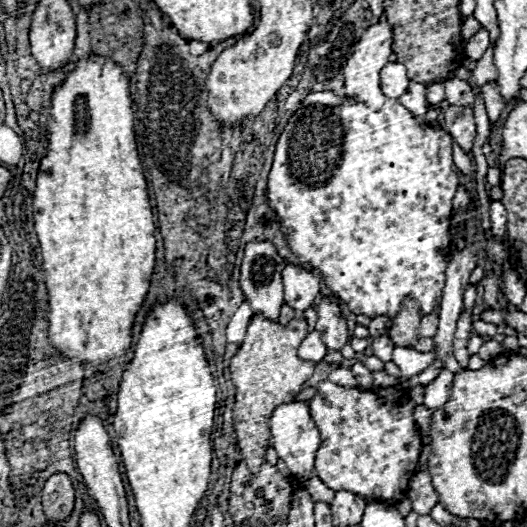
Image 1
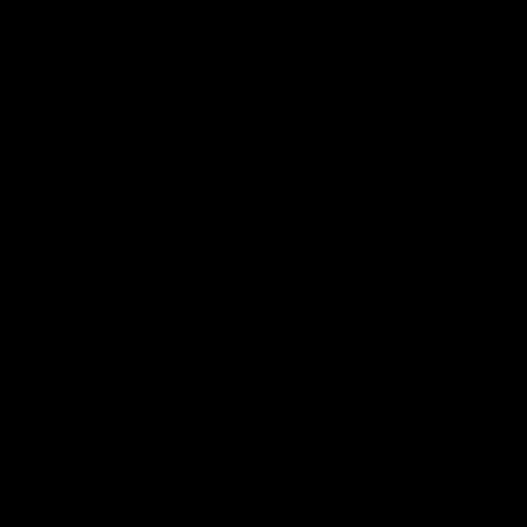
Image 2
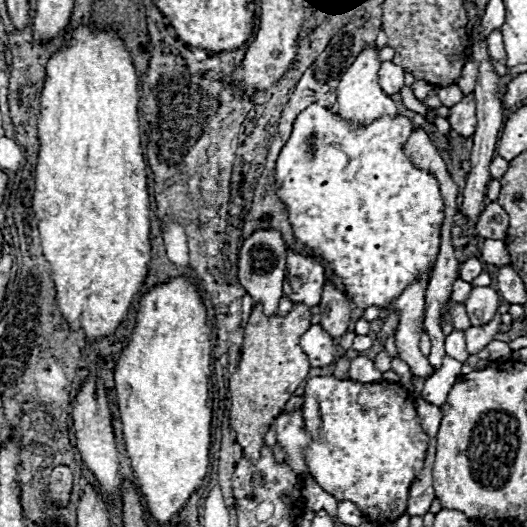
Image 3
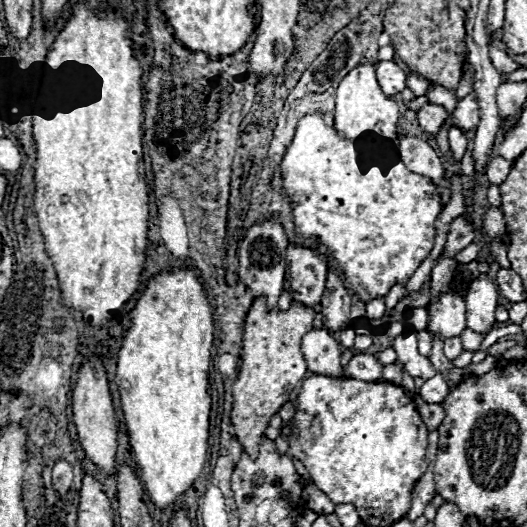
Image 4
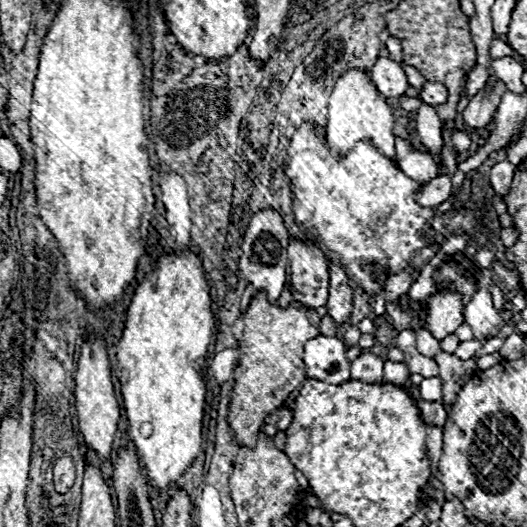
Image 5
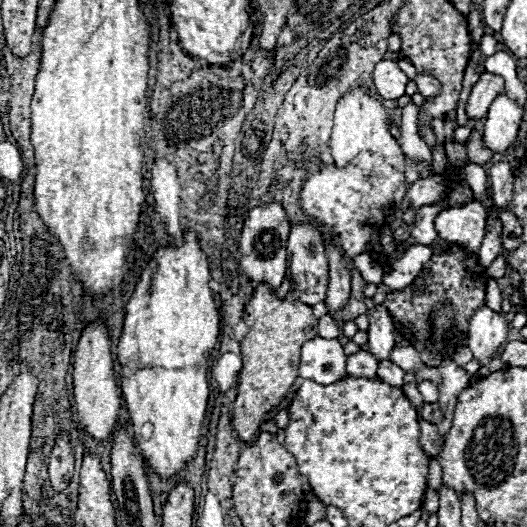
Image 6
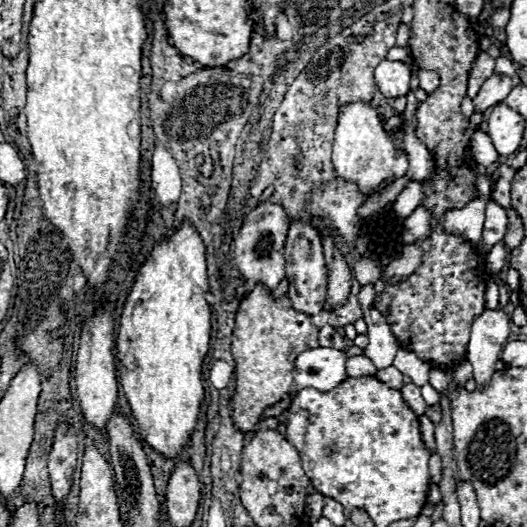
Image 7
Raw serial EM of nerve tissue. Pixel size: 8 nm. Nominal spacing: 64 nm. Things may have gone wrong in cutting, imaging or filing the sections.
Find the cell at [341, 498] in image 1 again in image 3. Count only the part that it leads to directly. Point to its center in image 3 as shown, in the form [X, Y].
[349, 514]

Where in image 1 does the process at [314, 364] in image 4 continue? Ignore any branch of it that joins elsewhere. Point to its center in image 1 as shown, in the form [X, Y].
[313, 349]

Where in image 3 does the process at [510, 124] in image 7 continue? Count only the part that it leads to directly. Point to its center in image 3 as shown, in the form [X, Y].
[517, 91]

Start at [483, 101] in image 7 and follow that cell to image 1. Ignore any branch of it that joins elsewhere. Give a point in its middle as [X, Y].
[460, 123]

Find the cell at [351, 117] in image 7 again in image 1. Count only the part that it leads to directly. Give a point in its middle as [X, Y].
[362, 78]

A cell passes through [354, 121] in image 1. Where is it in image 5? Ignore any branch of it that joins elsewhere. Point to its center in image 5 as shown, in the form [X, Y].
[361, 209]

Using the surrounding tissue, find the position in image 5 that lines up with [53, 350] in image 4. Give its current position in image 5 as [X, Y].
[57, 348]

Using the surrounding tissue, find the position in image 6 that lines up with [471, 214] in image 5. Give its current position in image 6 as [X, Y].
[470, 214]

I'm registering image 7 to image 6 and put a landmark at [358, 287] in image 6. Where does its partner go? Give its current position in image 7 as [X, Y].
[357, 293]

